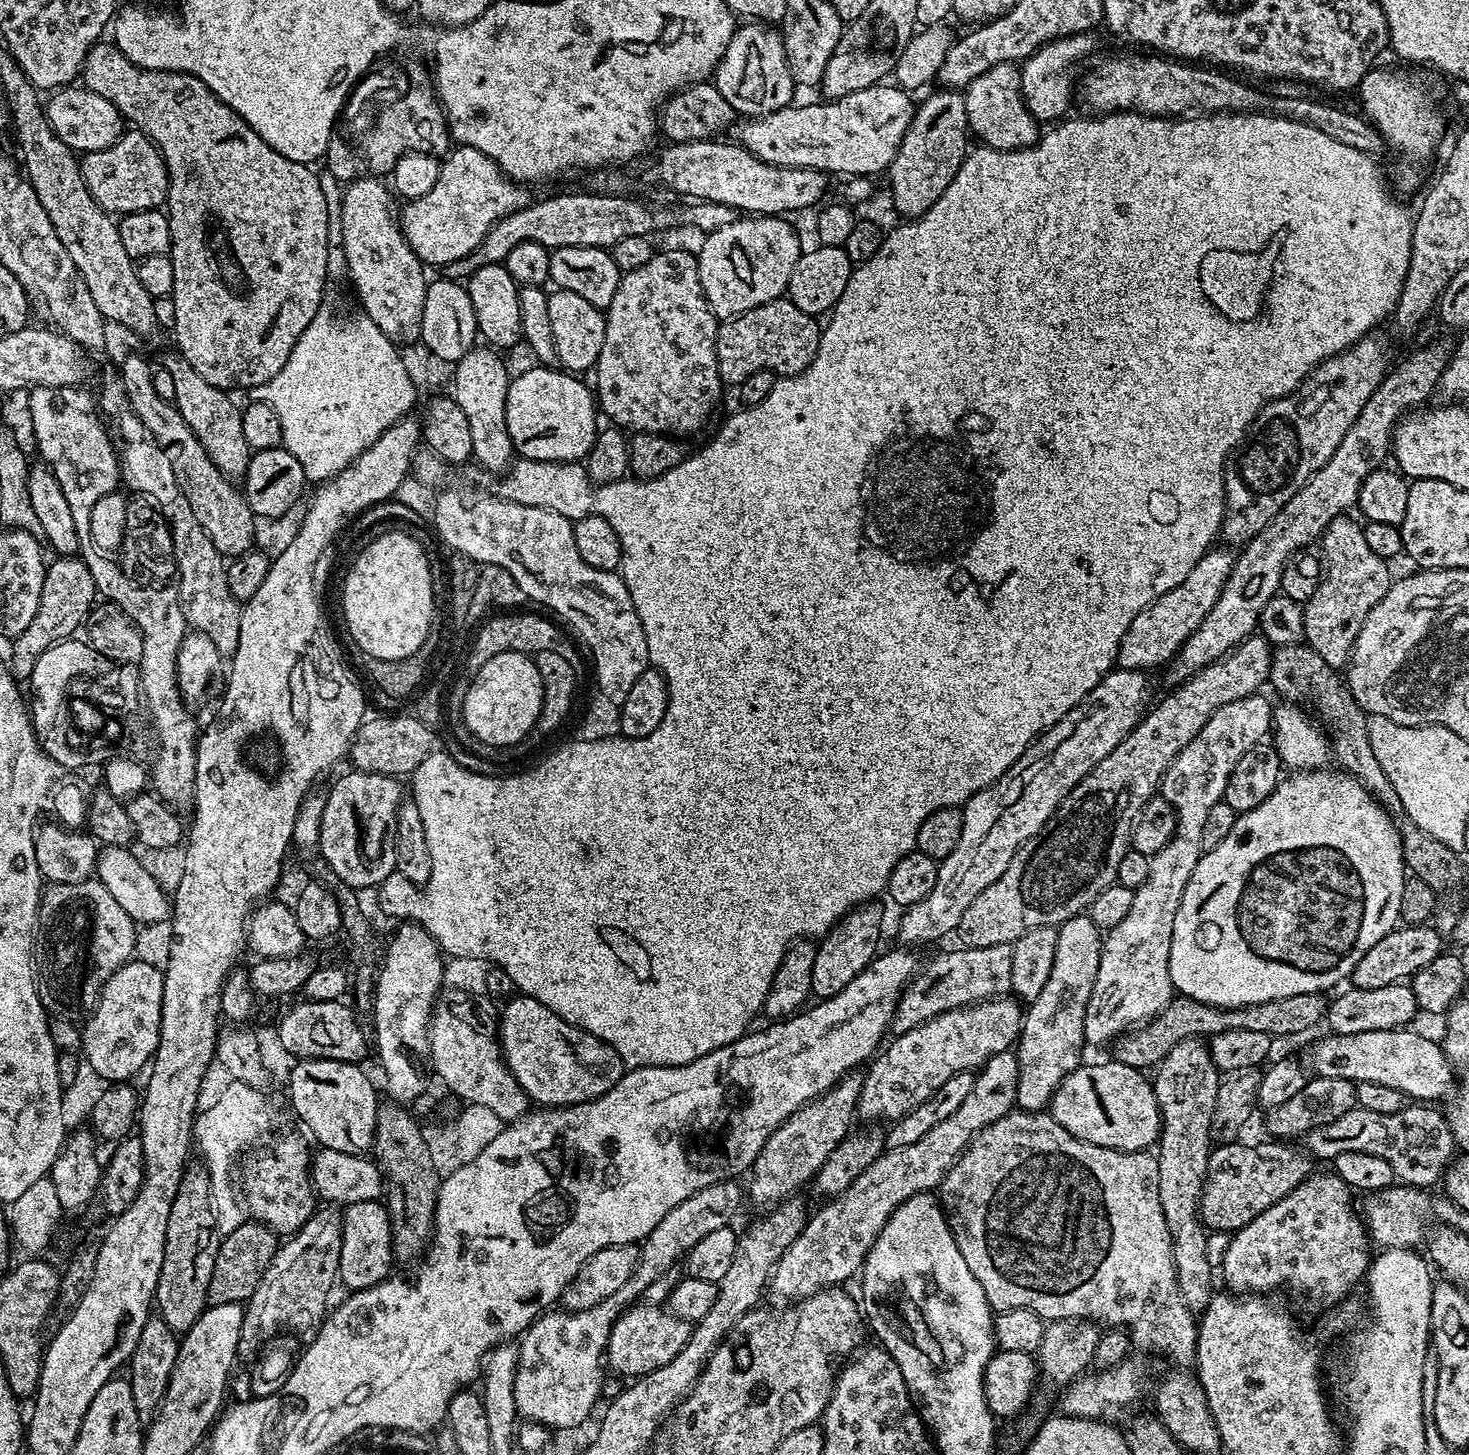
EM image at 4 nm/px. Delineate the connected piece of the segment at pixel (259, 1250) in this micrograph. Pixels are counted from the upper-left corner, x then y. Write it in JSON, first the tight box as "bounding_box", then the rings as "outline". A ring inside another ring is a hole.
{"bounding_box":[207,1222,279,1305],"outline":[[[243,1222],[234,1232],[226,1234],[220,1241],[218,1255],[214,1260],[214,1271],[210,1276],[210,1286],[207,1287],[209,1305],[245,1303],[254,1293],[279,1245],[277,1233],[259,1222]]]}

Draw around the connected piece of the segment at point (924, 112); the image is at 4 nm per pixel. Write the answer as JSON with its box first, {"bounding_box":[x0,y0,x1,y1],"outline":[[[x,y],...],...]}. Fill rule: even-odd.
{"bounding_box":[886,90,970,218],"outline":[[[936,90],[933,96],[928,96],[924,101],[915,105],[912,113],[912,121],[902,138],[902,146],[898,146],[898,154],[894,154],[892,164],[886,169],[886,177],[892,183],[892,204],[901,212],[901,217],[915,218],[926,214],[938,198],[954,182],[954,174],[962,166],[965,156],[970,151],[970,129],[968,126],[968,115],[964,105],[964,97],[956,90]]]}

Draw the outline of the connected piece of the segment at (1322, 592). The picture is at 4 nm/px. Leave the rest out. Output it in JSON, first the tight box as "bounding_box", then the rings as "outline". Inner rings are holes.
{"bounding_box":[1304,514,1394,670],"outline":[[[1345,514],[1334,518],[1325,530],[1322,560],[1326,567],[1319,586],[1304,604],[1304,640],[1326,666],[1337,670],[1347,665],[1352,656],[1352,643],[1358,638],[1358,630],[1362,630],[1362,622],[1366,622],[1366,614],[1382,602],[1394,579],[1393,573],[1388,573],[1389,561],[1370,550],[1363,527],[1350,517]]]}

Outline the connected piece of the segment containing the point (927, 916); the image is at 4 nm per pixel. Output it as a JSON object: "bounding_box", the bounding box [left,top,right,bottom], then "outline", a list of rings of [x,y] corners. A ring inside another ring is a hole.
{"bounding_box":[899,667,1153,946],"outline":[[[1121,667],[1109,672],[1107,676],[1102,678],[1102,682],[1098,686],[1094,686],[1094,690],[1090,690],[1090,694],[1086,694],[1086,698],[1082,702],[1078,702],[1078,706],[1071,708],[1061,720],[1054,722],[1054,726],[1050,726],[1046,731],[1040,733],[1028,745],[1025,752],[1020,755],[1018,762],[1014,762],[1014,766],[1010,766],[1010,770],[1006,770],[1006,774],[1002,774],[1002,778],[998,778],[988,788],[978,790],[965,802],[962,806],[964,814],[962,818],[962,835],[958,837],[958,846],[954,846],[954,850],[950,850],[950,854],[946,859],[939,861],[940,869],[938,870],[938,878],[934,882],[934,890],[930,890],[930,894],[926,894],[926,898],[922,898],[922,902],[914,902],[899,913],[901,915],[899,943],[901,945],[916,946],[912,944],[928,944],[931,940],[940,940],[943,936],[951,937],[955,933],[958,922],[962,922],[962,914],[966,914],[966,909],[970,906],[970,902],[974,902],[974,898],[978,898],[978,894],[982,894],[982,890],[986,890],[986,886],[990,886],[994,882],[998,882],[998,878],[1002,878],[1002,870],[1006,870],[1006,866],[1010,866],[1010,858],[1014,858],[1016,851],[1034,834],[1038,834],[1038,830],[1042,830],[1042,826],[1051,816],[1056,815],[1056,807],[1068,797],[1070,790],[1074,790],[1076,784],[1082,782],[1082,778],[1086,778],[1090,774],[1090,770],[1094,770],[1094,766],[1098,766],[1098,762],[1102,762],[1102,758],[1106,758],[1106,754],[1110,754],[1110,750],[1114,750],[1114,746],[1118,746],[1118,742],[1122,742],[1122,738],[1129,736],[1132,729],[1140,723],[1146,709],[1149,707],[1150,701],[1153,699],[1152,688],[1148,685],[1148,676],[1149,673],[1147,671],[1135,672],[1129,668]]]}

